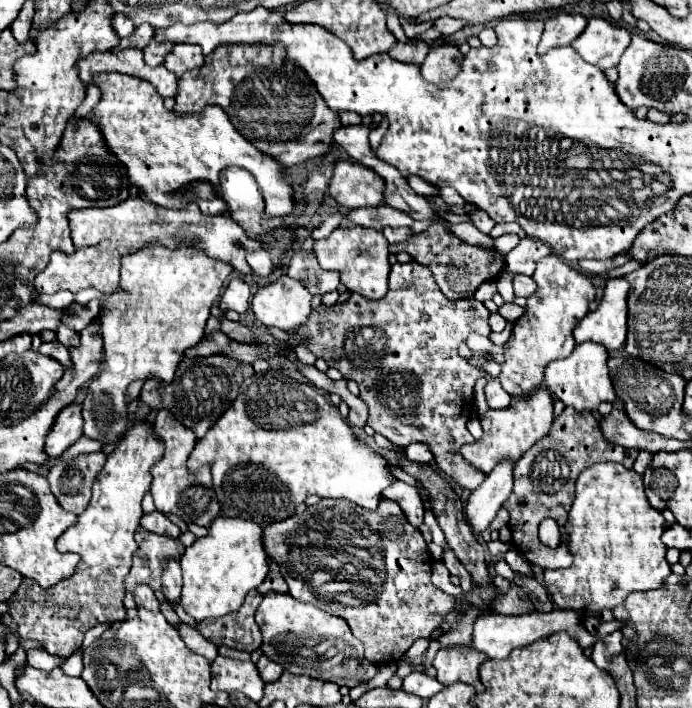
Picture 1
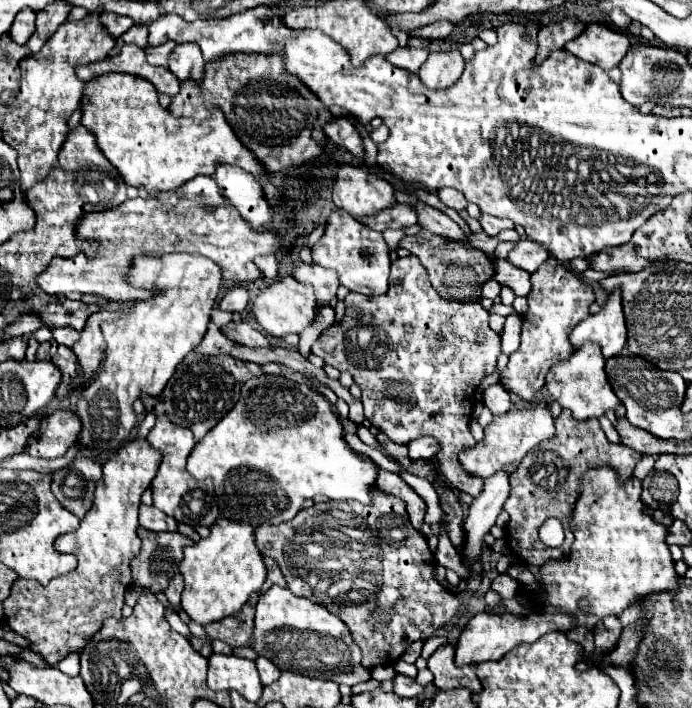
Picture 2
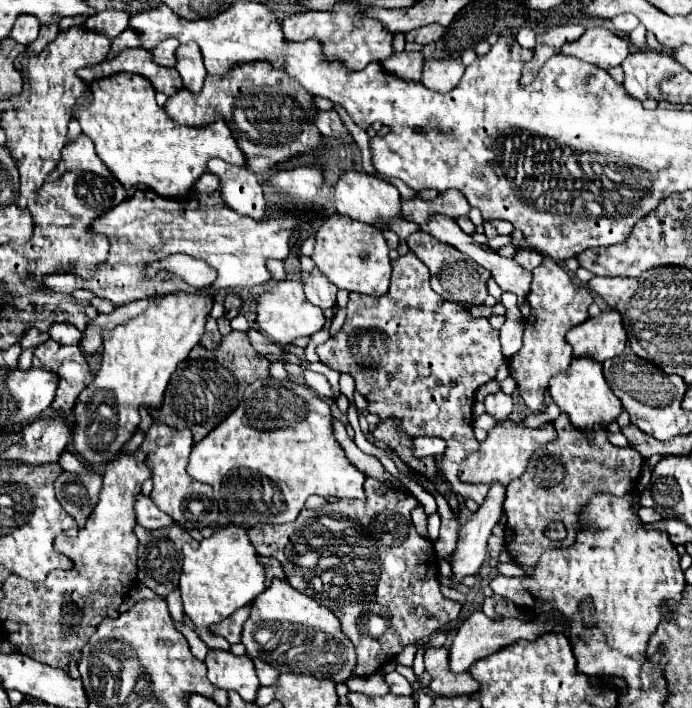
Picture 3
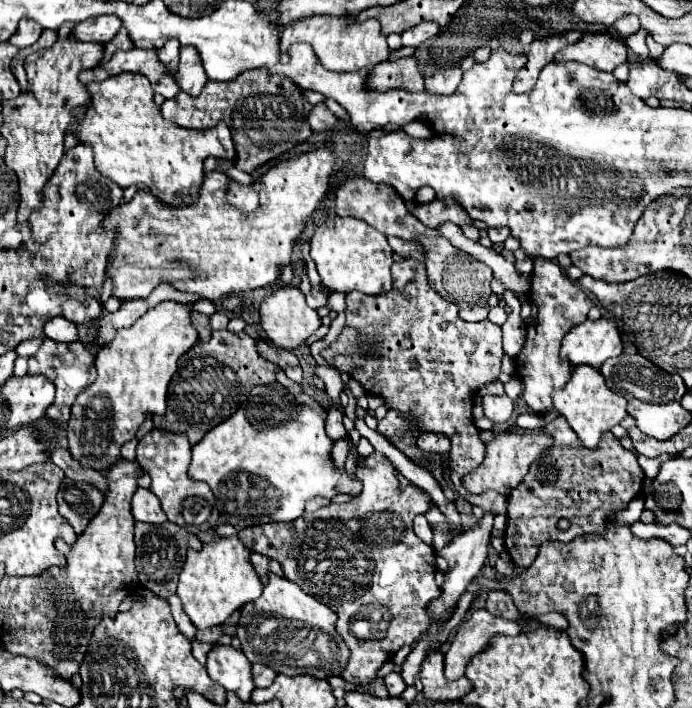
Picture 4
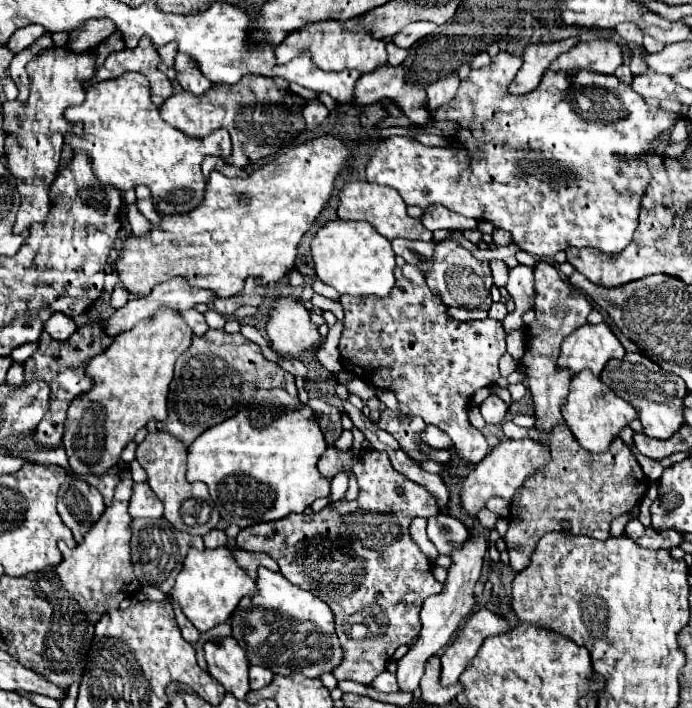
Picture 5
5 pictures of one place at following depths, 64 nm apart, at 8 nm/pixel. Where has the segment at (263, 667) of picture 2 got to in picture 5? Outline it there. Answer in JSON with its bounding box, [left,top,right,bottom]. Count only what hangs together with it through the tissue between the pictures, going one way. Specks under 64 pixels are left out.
[250,666,274,690]

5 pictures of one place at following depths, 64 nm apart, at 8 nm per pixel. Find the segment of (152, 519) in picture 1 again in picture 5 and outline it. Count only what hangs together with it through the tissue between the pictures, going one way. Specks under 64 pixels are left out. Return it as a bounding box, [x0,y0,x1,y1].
[130,484,162,518]

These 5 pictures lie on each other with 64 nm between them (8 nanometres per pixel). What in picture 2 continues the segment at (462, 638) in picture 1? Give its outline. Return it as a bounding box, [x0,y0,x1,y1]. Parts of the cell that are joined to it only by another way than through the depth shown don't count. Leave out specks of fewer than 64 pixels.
[421,636,448,659]

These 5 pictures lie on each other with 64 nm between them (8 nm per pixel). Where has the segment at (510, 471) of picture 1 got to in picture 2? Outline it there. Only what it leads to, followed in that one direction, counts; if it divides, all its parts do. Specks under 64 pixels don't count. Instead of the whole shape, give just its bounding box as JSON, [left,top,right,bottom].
[464,472,510,560]

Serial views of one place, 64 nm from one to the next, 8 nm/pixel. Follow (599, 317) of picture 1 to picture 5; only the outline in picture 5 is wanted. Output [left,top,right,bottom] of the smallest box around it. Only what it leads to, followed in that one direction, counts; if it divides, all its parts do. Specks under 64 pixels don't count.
[558,322,624,376]

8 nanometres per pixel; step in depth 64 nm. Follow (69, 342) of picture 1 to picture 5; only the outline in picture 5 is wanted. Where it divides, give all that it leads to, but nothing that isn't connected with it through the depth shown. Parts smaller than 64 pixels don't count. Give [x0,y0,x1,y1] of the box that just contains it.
[44,312,76,340]

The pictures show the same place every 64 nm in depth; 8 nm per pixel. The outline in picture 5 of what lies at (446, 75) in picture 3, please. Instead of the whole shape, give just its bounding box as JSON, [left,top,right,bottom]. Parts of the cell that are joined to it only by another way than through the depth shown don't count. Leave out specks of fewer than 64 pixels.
[426,76,460,114]

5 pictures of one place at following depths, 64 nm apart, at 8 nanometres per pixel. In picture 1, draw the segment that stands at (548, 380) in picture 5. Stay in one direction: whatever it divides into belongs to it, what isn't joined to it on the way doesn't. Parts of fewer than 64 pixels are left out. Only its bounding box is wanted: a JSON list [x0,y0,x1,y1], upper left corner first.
[500,254,594,396]

